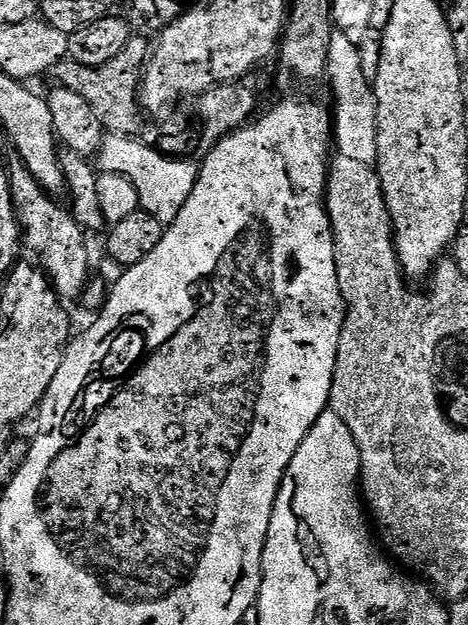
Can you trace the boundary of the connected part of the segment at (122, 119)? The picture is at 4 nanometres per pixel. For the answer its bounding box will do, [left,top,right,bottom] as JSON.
[53,36,149,135]

